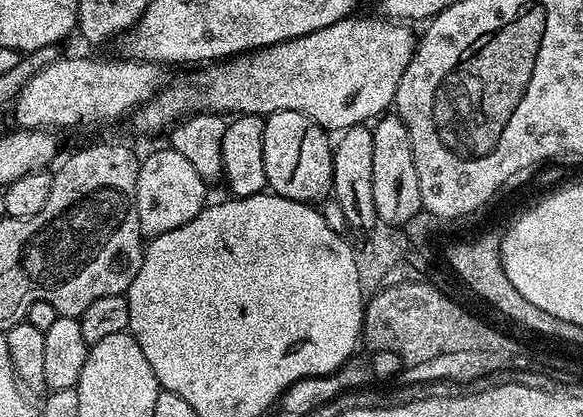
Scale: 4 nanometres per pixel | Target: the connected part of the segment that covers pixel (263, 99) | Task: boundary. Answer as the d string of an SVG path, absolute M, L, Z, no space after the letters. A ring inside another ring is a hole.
M361 16L341 20L324 30L285 40L270 48L260 48L249 54L211 63L209 67L199 67L191 71L194 73L187 80L163 86L149 102L133 113L132 121L142 132L162 133L193 113L208 111L215 114L253 114L263 118L274 112L299 112L327 130L345 130L373 121L393 105L400 78L414 57L416 32L410 29L413 27L409 23L394 18L369 20Z

